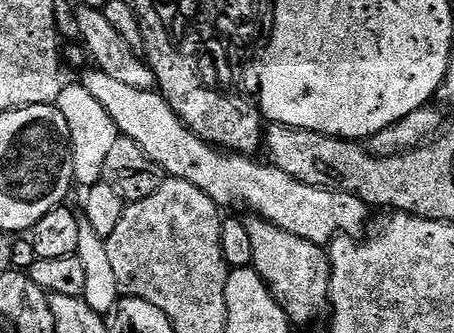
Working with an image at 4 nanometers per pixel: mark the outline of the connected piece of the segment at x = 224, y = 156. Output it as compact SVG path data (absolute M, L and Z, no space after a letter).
M92 71L80 77L79 83L107 110L120 135L134 140L158 164L162 173L175 180L191 182L191 186L199 186L199 190L203 190L203 194L222 209L250 208L254 217L279 226L279 230L287 230L287 234L295 234L295 238L322 246L332 244L340 235L357 238L366 231L365 223L369 220L371 209L355 198L355 194L307 186L307 182L299 182L299 178L283 174L283 170L268 162L260 164L253 160L257 158L252 155L208 144L180 120L171 106L167 106L160 92L135 90L135 86L115 82L111 74Z

